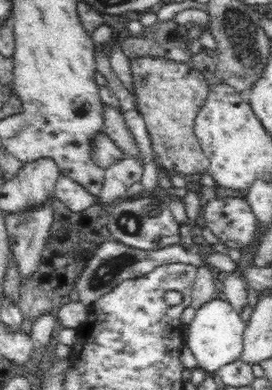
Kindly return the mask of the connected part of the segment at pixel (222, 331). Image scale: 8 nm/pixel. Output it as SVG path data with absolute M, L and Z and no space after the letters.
M211 299L196 309L196 315L190 325L187 326L189 334L184 338L184 344L197 359L198 368L207 372L216 372L225 366L235 362L243 352L243 335L246 322L227 301Z

